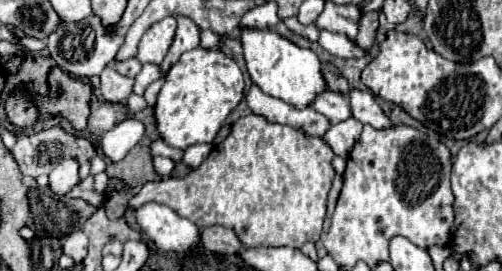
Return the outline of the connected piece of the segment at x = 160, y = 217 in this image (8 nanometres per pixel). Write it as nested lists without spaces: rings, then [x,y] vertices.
[[[147,202],[135,210],[135,218],[141,232],[161,250],[185,252],[199,242],[199,228],[165,204]]]

